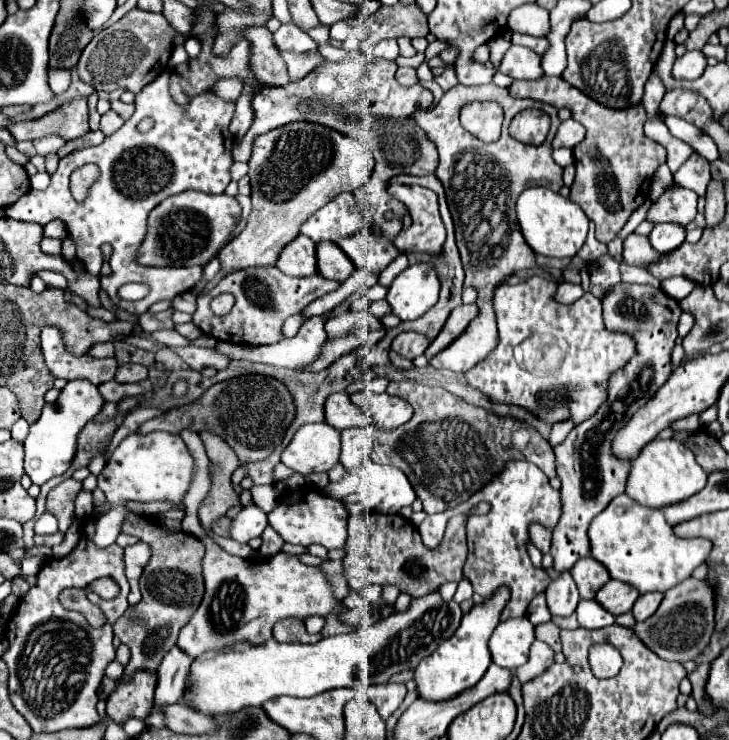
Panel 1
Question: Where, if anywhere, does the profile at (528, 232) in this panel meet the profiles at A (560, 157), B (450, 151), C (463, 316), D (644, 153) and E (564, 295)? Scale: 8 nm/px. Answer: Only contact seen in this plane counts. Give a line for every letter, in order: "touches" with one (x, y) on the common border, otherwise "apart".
A: apart
B: touches (516, 215)
C: apart
D: touches (580, 208)
E: apart

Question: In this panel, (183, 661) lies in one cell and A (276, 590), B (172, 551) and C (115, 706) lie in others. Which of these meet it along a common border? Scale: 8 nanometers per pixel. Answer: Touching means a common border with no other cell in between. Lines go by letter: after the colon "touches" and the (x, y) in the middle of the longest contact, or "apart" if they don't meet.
A: touches (183, 651)
B: touches (163, 656)
C: touches (154, 689)

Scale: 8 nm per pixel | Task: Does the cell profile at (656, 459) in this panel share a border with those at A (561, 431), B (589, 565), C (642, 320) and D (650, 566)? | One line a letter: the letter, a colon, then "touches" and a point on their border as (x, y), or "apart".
A: apart
B: apart
C: touches (627, 476)
D: touches (639, 502)

